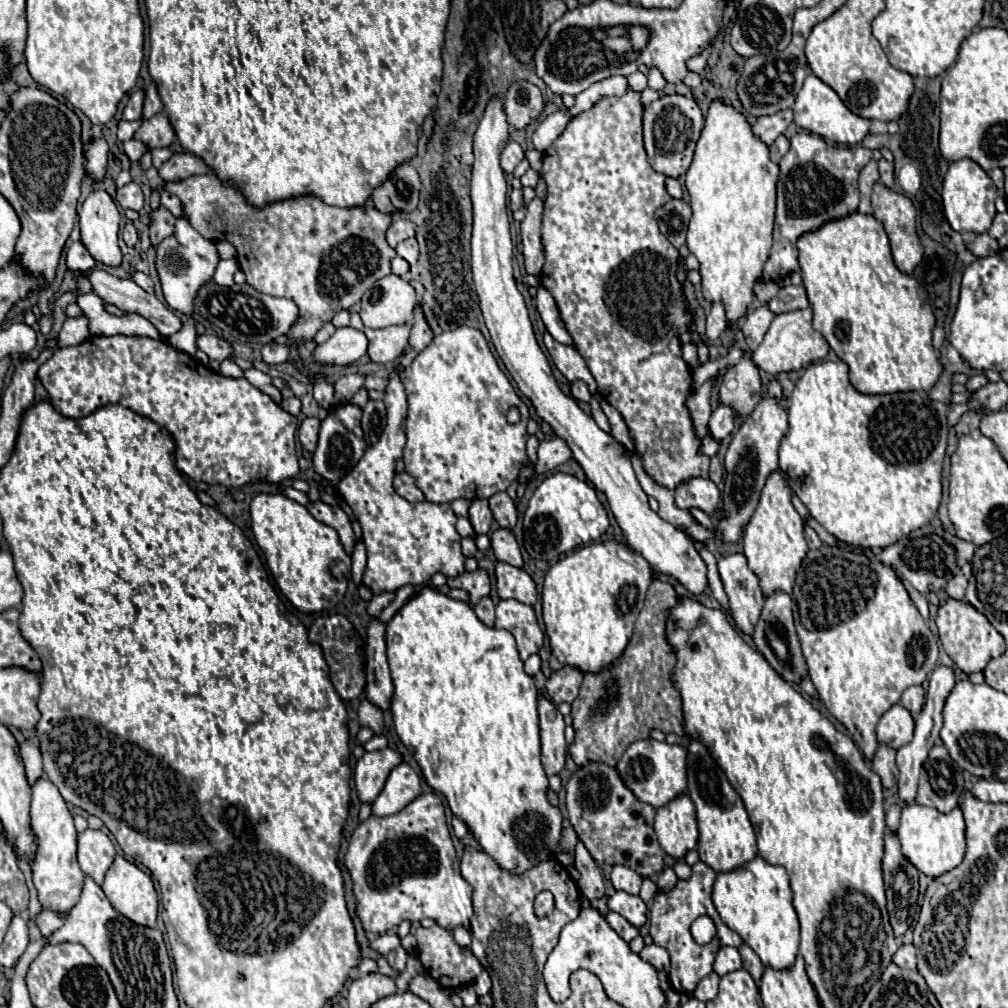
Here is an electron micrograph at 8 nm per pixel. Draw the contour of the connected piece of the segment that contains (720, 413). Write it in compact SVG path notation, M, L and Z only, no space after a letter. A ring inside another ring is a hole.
M718 405L718 409L712 413L712 419L710 419L712 437L718 439L718 441L728 437L732 433L732 429L734 429L734 417L736 417L734 407Z

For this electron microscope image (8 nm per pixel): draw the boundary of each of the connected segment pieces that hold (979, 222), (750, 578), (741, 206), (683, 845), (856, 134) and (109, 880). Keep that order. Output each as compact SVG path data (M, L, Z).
M960 159L960 161L950 163L948 173L944 177L942 205L944 205L944 215L954 231L958 231L958 233L988 231L988 227L996 215L996 209L994 209L996 195L998 195L998 189L994 185L994 181L988 177L988 173L978 163L974 163L972 159Z
M726 555L718 559L718 571L728 595L728 609L734 625L744 633L752 635L764 607L764 593L758 575L748 567L744 555Z
M714 99L704 117L704 127L696 143L696 153L690 169L686 171L686 189L690 193L692 219L688 225L686 245L700 261L702 293L710 301L724 301L728 321L734 323L744 315L752 301L752 287L760 281L764 259L772 247L772 227L776 211L776 181L778 163L770 159L770 147L760 141L744 113L728 105L724 99Z
M680 793L676 799L656 809L654 831L662 849L676 859L682 859L686 851L696 849L698 825L692 799L686 793Z
M808 75L808 79L804 81L804 87L800 89L796 103L794 103L794 123L818 133L824 139L830 139L834 143L846 143L846 145L858 145L868 133L870 133L870 119L864 119L860 115L854 115L844 103L842 99L836 95L834 89L830 89L826 83L822 83L816 75Z
M118 855L108 869L102 889L118 913L136 925L156 927L158 895L154 891L152 879L134 863Z

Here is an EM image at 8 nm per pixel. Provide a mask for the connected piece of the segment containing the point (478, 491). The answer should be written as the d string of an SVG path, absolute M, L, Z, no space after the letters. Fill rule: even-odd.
M458 327L432 339L432 343L416 355L416 359L400 373L408 395L408 417L406 417L406 447L404 463L406 473L416 479L418 489L426 501L450 503L458 497L478 499L492 497L498 491L506 491L512 481L518 479L520 467L526 463L526 423L528 407L516 395L508 377L500 371L486 339L472 327ZM510 407L520 409L520 423L510 425L506 413Z

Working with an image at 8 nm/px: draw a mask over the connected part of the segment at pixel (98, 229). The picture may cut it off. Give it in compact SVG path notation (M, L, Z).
M104 191L92 193L80 213L80 241L88 253L106 267L122 265L122 251L118 247L120 213L112 197Z

